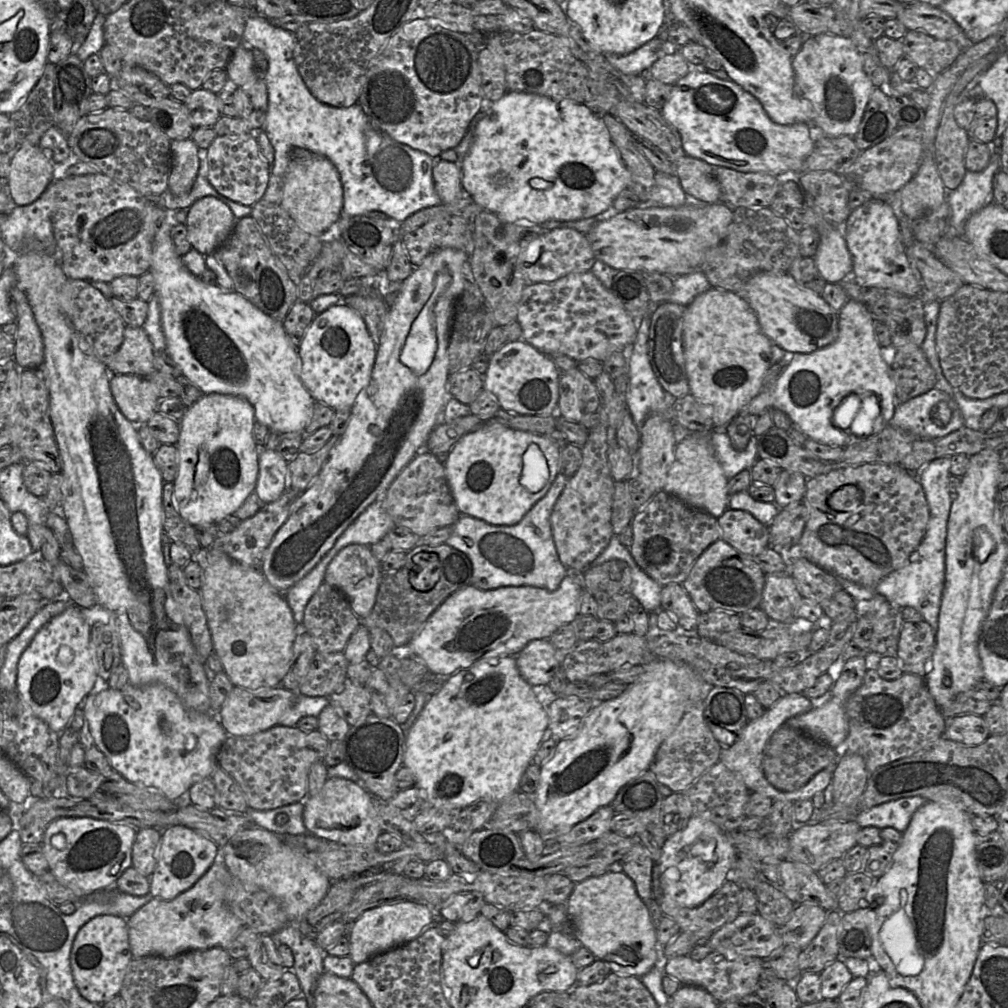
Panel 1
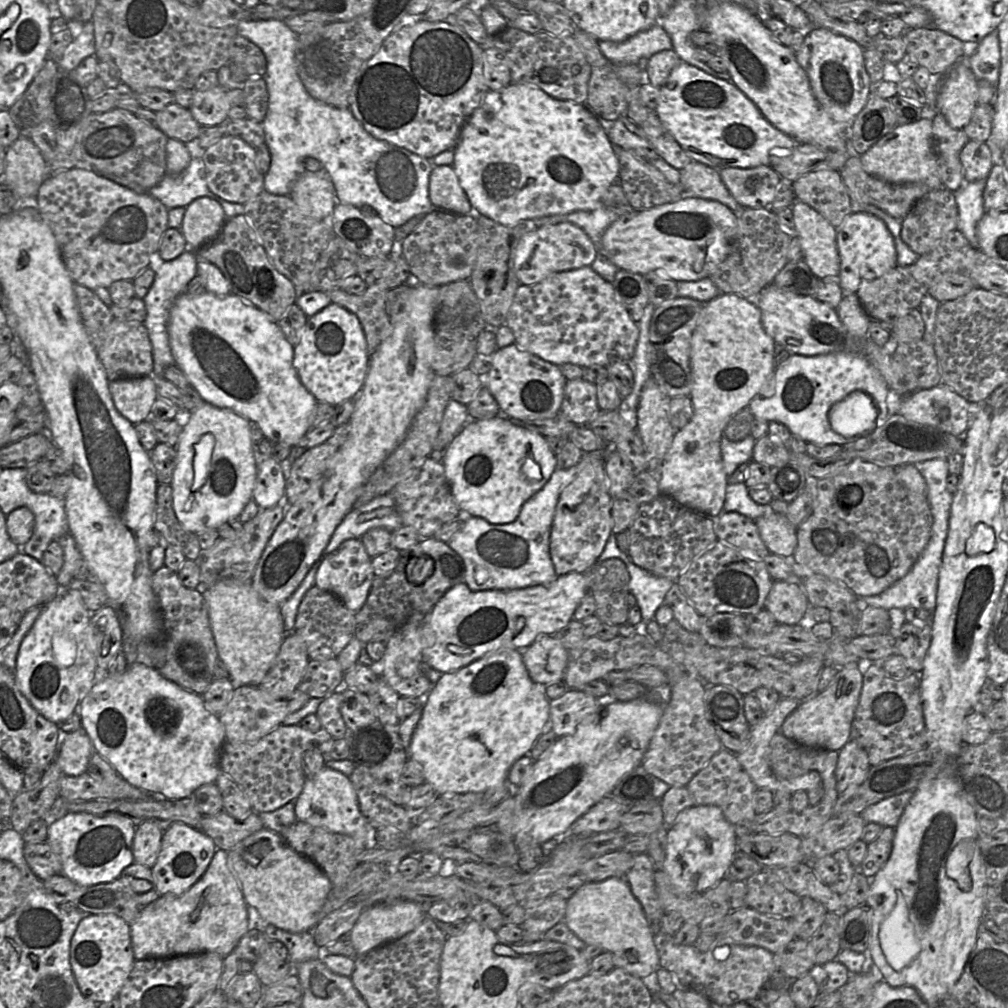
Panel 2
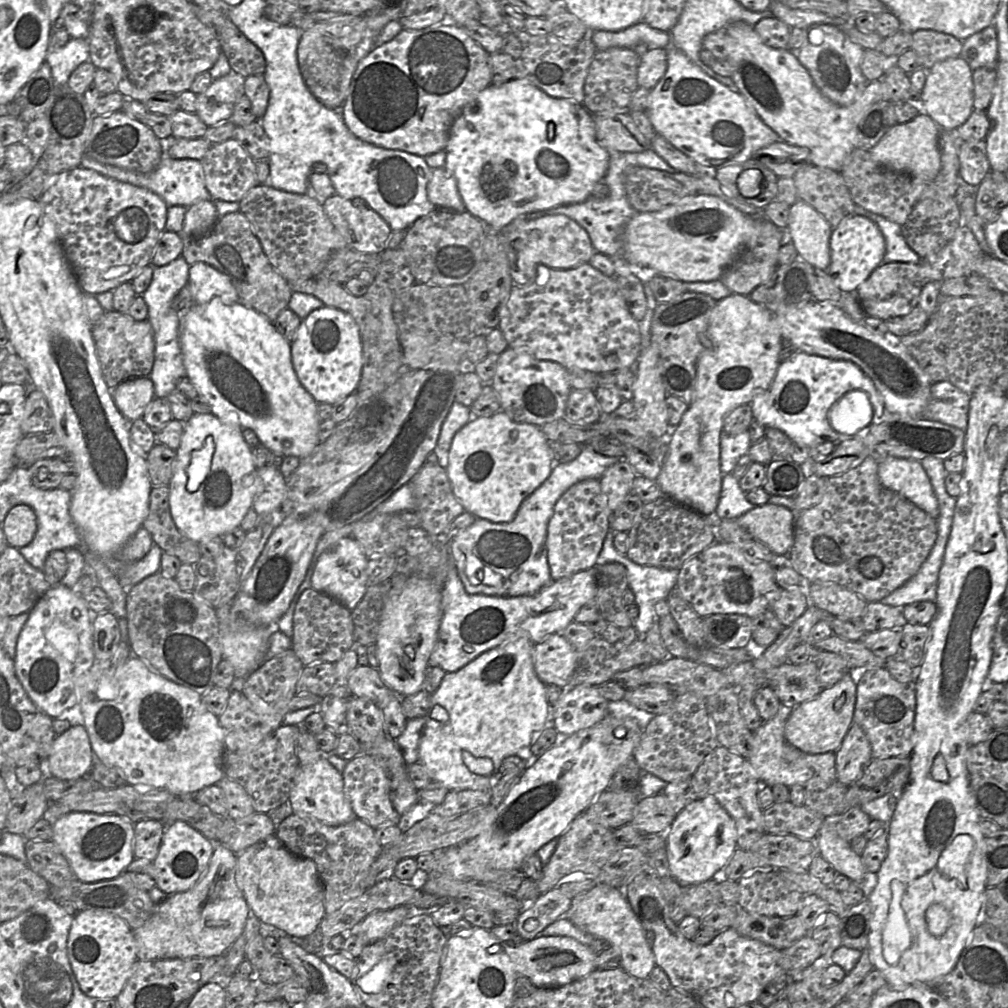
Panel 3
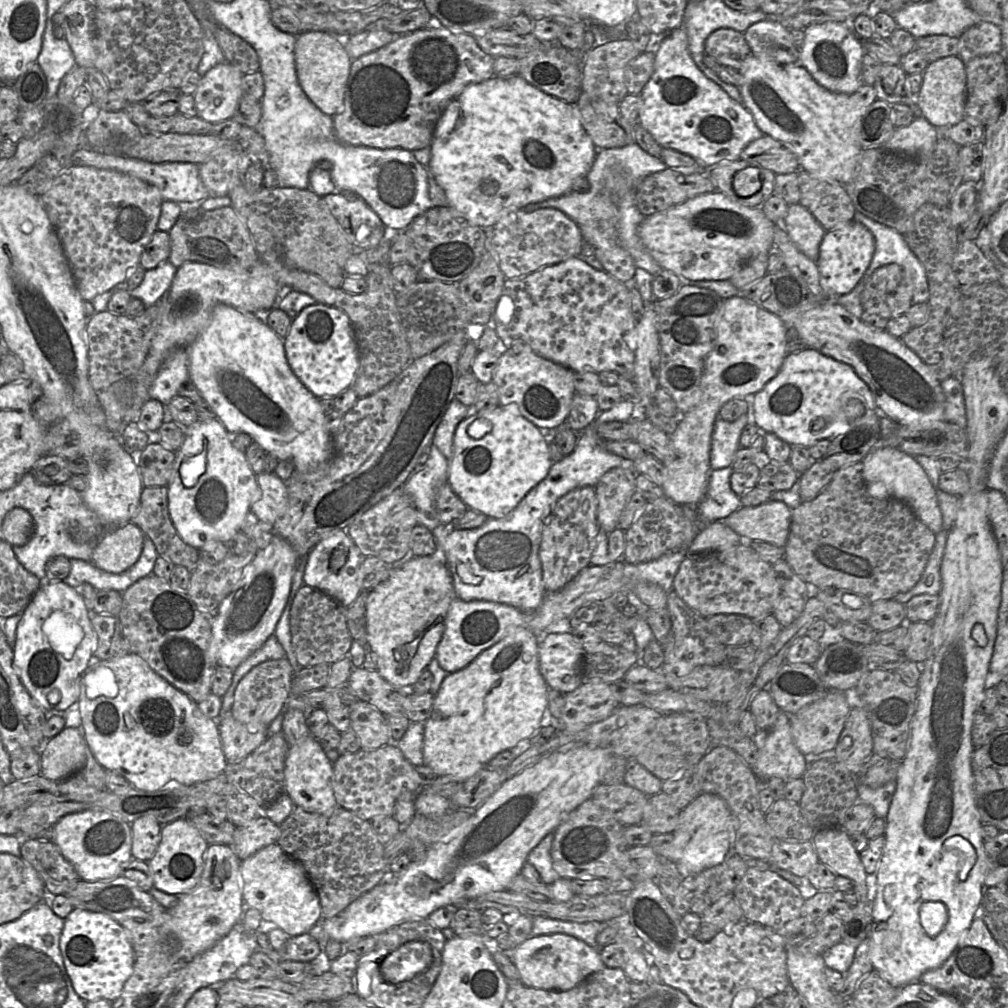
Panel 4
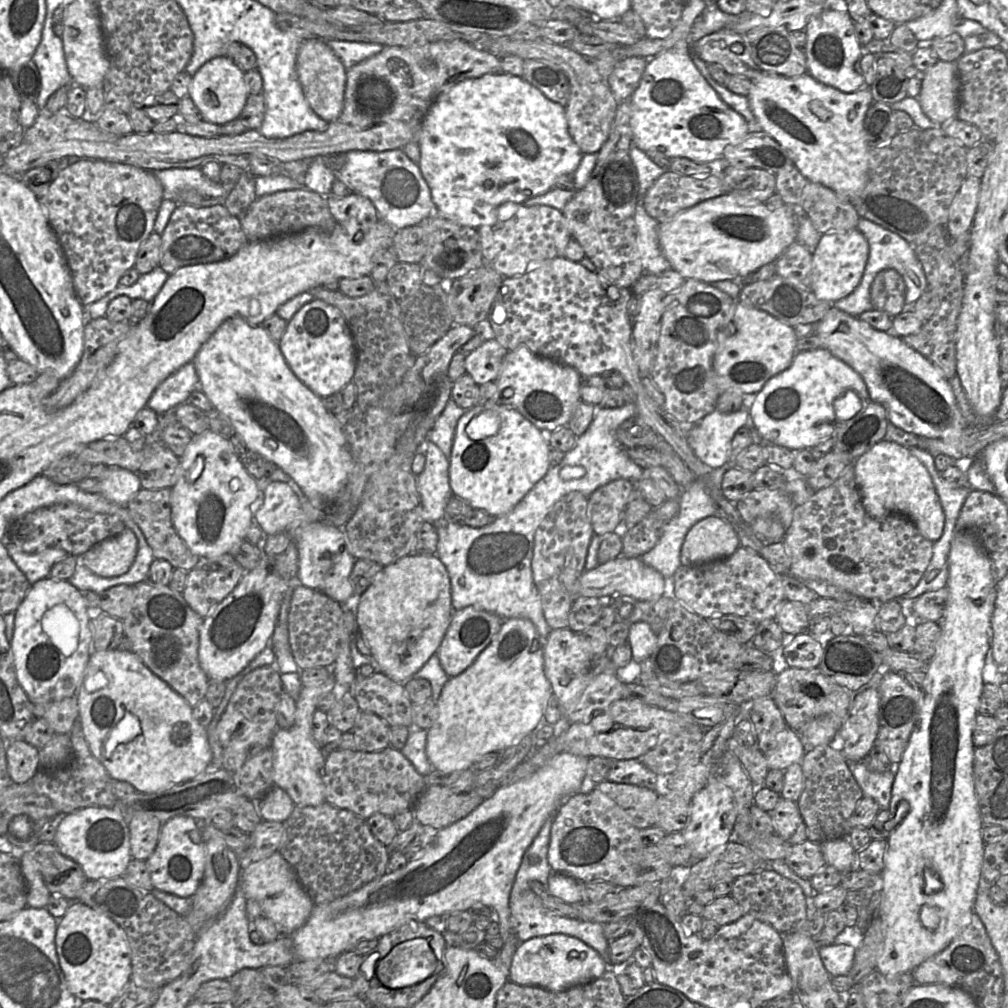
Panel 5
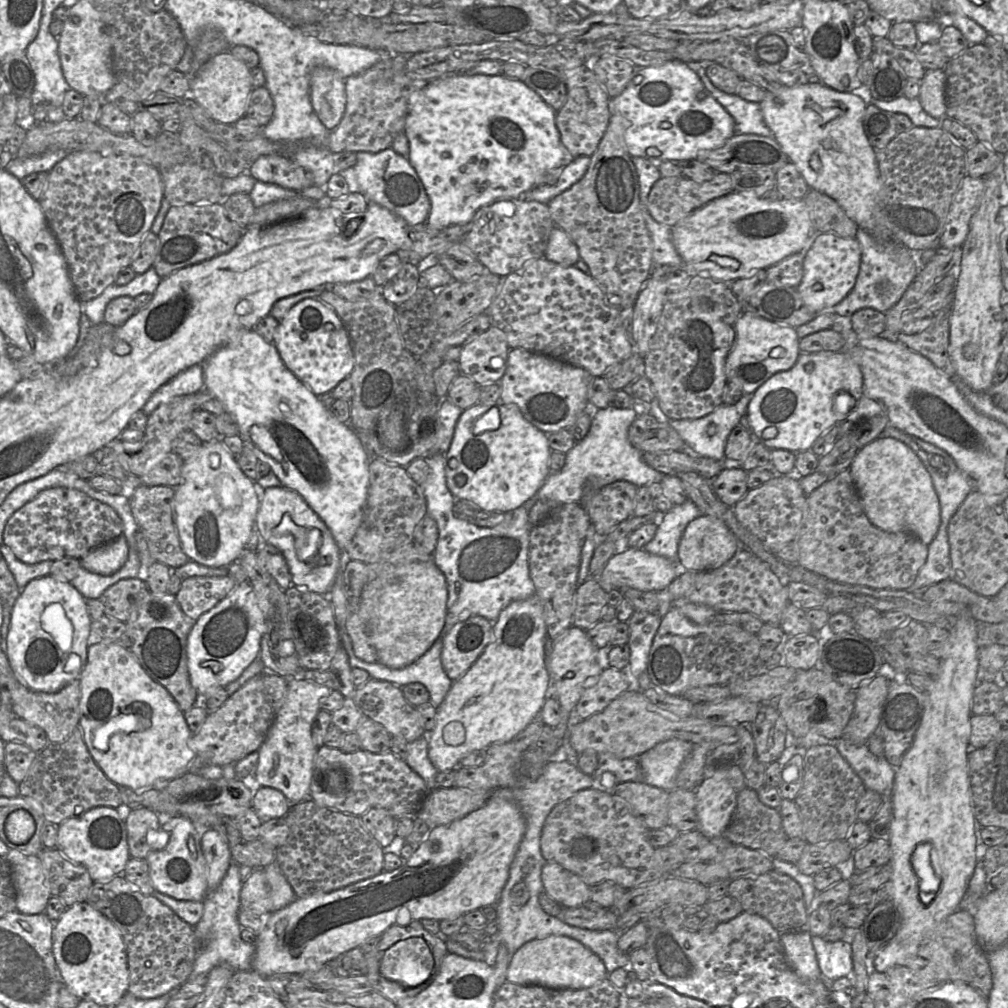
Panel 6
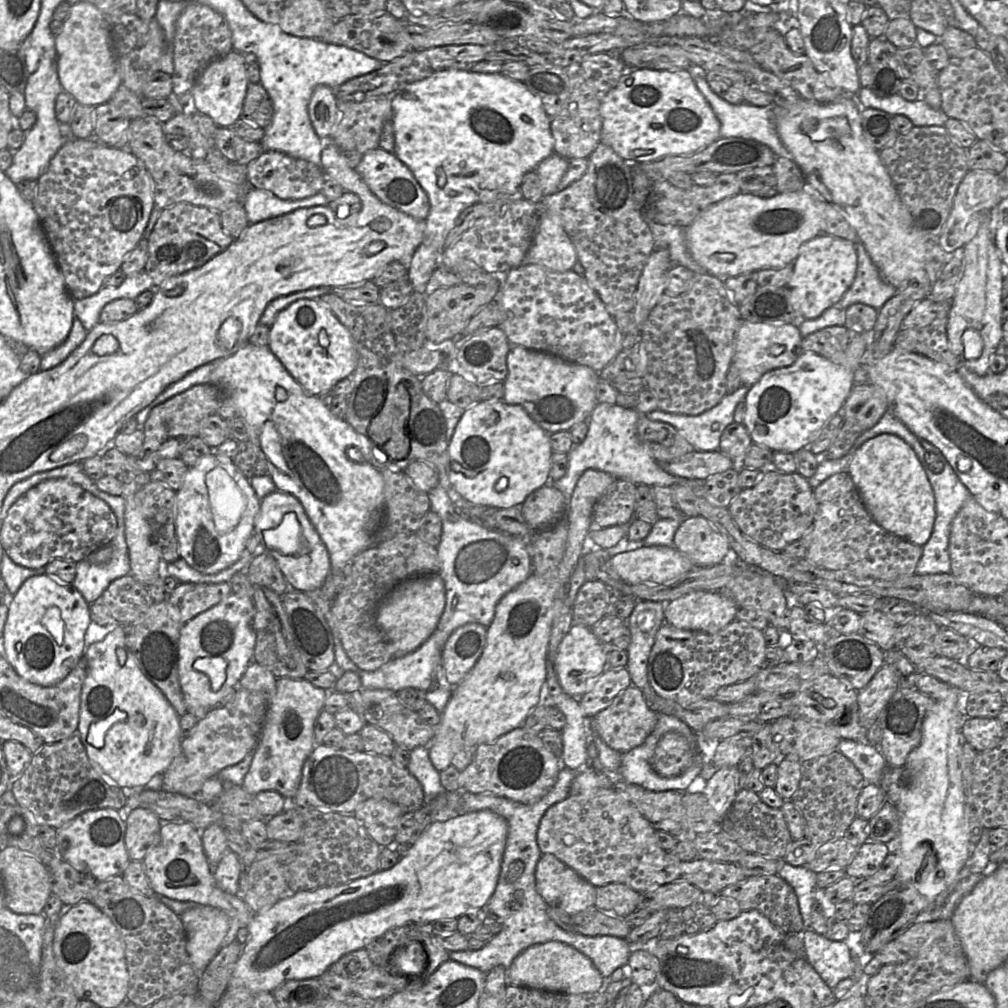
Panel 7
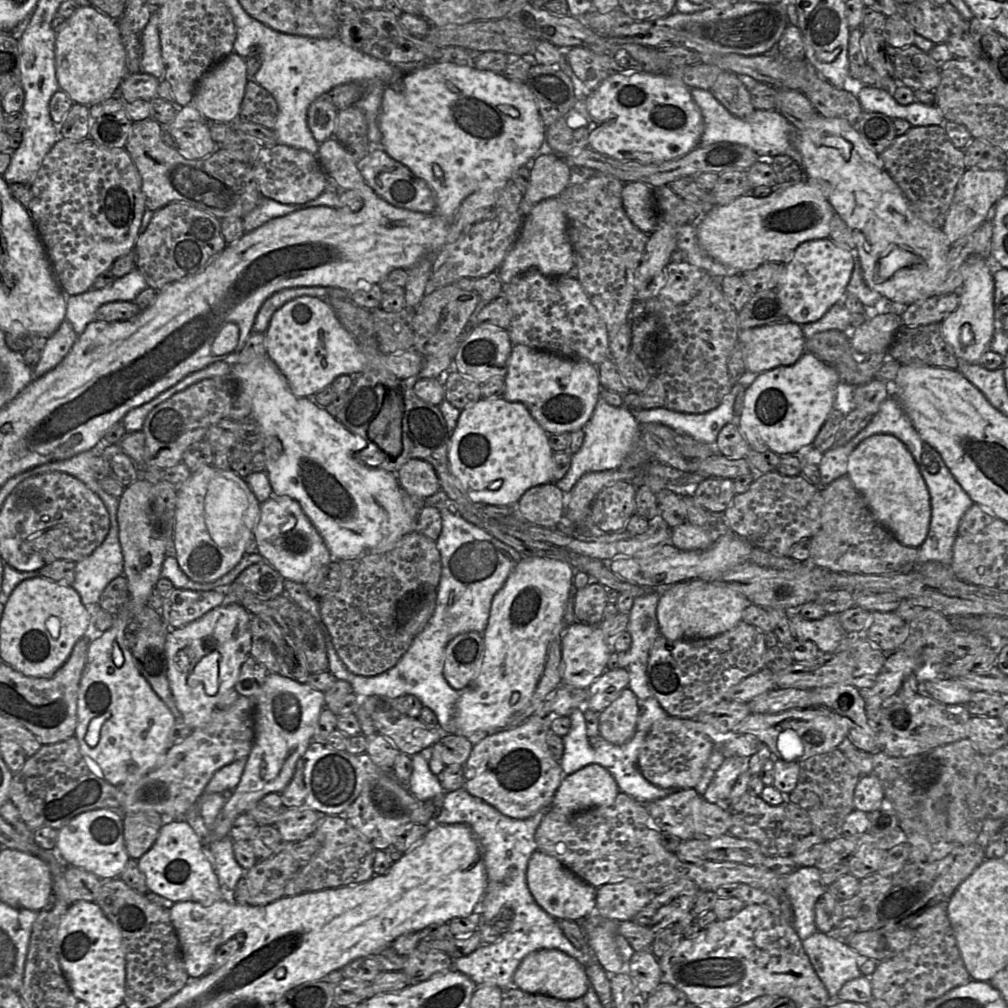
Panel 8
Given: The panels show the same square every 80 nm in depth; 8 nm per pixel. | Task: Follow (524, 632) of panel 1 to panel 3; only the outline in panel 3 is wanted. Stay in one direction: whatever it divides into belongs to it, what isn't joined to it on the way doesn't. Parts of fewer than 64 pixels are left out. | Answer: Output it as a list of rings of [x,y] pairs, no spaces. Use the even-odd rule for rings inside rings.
[[[449,543],[448,572],[442,589],[443,615],[429,665],[439,666],[446,673],[453,673],[484,652],[507,642],[526,638],[531,643],[538,644],[551,634],[562,633],[573,622],[580,608],[595,599],[596,593],[594,567],[552,581],[535,595],[516,597],[470,595],[458,576]]]

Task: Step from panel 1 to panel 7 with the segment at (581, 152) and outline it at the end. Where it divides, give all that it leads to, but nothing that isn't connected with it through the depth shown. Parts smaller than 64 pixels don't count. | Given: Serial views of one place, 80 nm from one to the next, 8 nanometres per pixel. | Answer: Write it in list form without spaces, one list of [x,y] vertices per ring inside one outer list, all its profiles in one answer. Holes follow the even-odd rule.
[[[458,69],[439,71],[428,78],[410,83],[396,91],[391,104],[391,121],[395,139],[393,153],[411,170],[418,183],[427,193],[430,202],[430,212],[424,224],[424,238],[415,250],[408,268],[408,277],[414,292],[425,293],[434,270],[440,265],[440,257],[445,249],[446,237],[454,227],[461,212],[473,204],[491,202],[499,196],[507,196],[520,190],[520,183],[524,174],[535,170],[543,159],[554,153],[554,139],[550,129],[551,119],[546,115],[540,99],[525,86],[524,82],[512,80],[502,73],[479,73]]]

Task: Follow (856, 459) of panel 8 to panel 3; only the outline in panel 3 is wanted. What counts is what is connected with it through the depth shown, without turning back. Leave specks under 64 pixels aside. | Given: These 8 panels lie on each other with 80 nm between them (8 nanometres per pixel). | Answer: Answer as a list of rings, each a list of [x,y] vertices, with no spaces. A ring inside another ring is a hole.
[[[889,457],[879,463],[878,475],[886,488],[898,492],[932,518],[937,519],[938,500],[931,481],[919,461]]]

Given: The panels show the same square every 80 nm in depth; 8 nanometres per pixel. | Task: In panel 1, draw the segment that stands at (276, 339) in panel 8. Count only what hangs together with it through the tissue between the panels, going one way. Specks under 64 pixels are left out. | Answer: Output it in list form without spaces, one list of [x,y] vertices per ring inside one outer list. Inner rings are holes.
[[[341,302],[316,315],[297,348],[300,379],[316,402],[334,411],[351,411],[358,394],[369,384],[377,347],[363,318]]]

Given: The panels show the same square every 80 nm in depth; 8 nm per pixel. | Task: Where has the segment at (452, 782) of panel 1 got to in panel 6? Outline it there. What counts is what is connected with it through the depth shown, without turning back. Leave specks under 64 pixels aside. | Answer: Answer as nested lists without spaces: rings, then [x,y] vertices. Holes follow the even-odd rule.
[[[536,595],[514,601],[493,623],[491,640],[476,662],[452,686],[437,708],[437,722],[428,735],[428,756],[438,771],[456,769],[468,754],[490,745],[512,741],[540,716],[550,682],[547,670],[547,626],[543,606]]]

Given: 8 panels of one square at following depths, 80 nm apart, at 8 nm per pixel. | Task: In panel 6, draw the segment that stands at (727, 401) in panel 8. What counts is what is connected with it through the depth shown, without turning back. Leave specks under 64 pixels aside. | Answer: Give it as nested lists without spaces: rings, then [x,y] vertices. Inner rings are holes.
[[[744,393],[736,404],[721,404],[701,418],[672,419],[667,416],[668,423],[698,454],[724,460],[727,438],[747,412],[752,397],[753,394]]]

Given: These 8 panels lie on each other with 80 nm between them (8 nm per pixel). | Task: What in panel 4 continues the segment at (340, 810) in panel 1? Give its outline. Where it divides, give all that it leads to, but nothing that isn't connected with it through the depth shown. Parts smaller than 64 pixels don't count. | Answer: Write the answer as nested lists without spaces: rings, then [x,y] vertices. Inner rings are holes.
[[[309,735],[303,742],[291,745],[285,760],[284,793],[287,793],[296,806],[315,813],[330,813],[337,805],[333,792],[333,763],[327,759],[325,752],[318,740]]]

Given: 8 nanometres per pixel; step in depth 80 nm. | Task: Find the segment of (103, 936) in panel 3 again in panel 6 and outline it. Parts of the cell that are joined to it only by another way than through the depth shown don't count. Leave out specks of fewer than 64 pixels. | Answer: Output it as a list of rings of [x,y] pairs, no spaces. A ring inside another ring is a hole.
[[[87,902],[66,908],[55,922],[53,955],[63,983],[80,1000],[113,1007],[127,993],[129,968],[126,946],[119,929]]]

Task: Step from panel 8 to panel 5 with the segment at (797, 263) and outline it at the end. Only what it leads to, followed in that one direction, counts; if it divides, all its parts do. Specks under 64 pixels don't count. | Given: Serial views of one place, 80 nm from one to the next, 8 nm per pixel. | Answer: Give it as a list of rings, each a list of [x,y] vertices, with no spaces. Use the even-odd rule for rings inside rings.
[[[857,228],[821,234],[816,248],[812,251],[812,293],[820,300],[834,302],[850,294],[862,277],[868,254],[868,241]]]

